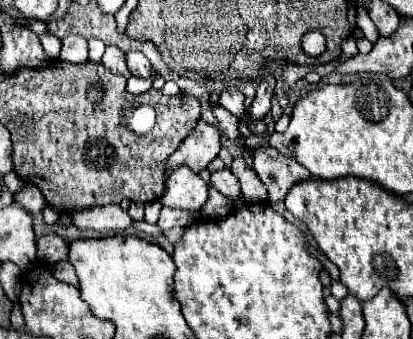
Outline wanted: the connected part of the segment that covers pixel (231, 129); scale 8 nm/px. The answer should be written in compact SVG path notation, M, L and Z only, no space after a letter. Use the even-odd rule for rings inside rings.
M212 104L212 112L214 112L216 120L218 120L218 128L220 128L222 132L226 132L226 136L228 136L234 144L240 144L240 142L238 142L238 136L240 136L240 132L238 132L238 118L232 116L228 110L224 110L224 108L218 106L218 104Z

